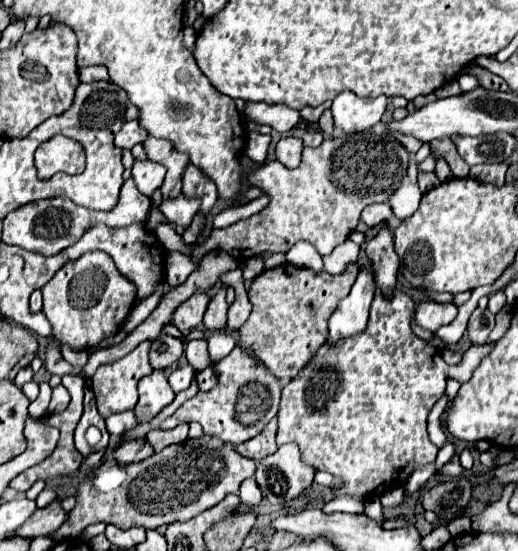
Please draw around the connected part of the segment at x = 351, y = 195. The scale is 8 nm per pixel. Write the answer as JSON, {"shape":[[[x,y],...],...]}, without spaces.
{"shape":[[[363,131],[359,135],[349,135],[349,137],[325,139],[317,149],[305,147],[303,161],[295,169],[283,167],[283,163],[279,161],[265,163],[261,169],[251,171],[247,175],[247,183],[257,185],[267,195],[271,195],[271,203],[261,213],[251,215],[249,219],[241,219],[223,229],[211,229],[209,235],[203,237],[203,243],[189,245],[191,247],[189,257],[191,261],[199,261],[203,255],[211,251],[227,251],[231,257],[245,261],[261,253],[287,253],[297,241],[309,241],[321,255],[329,255],[337,245],[347,241],[349,231],[357,227],[359,215],[367,205],[389,201],[389,197],[399,189],[407,165],[409,165],[409,151],[397,139],[389,135],[375,135],[371,131]]]}

